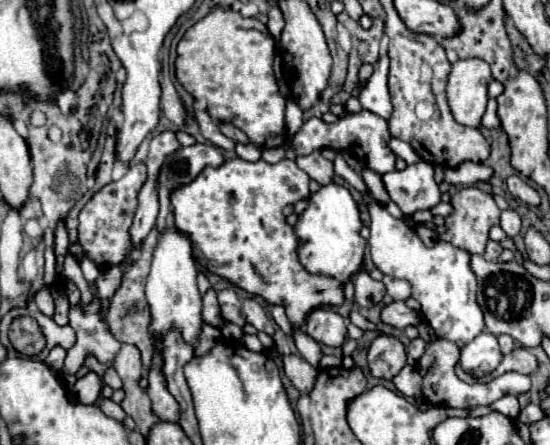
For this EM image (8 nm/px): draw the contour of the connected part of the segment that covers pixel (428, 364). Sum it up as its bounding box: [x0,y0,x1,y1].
[417,339,531,409]

